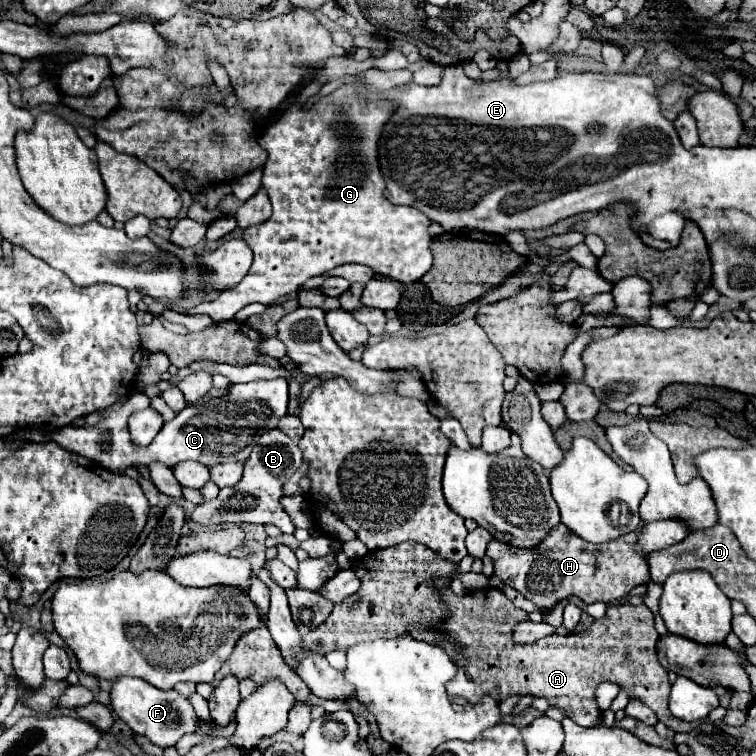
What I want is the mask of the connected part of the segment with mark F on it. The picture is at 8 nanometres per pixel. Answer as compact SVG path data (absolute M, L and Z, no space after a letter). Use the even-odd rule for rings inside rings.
M122 677L122 679L114 681L110 697L112 697L112 707L118 713L118 717L136 735L146 737L150 743L154 743L162 749L174 747L180 741L180 737L194 733L198 729L198 725L196 725L198 717L196 717L192 703L188 701L188 697L180 695L178 691L162 691L144 679Z

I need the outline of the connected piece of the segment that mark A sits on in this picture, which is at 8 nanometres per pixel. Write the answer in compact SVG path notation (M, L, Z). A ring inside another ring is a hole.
M436 581L436 589L450 605L448 621L444 621L446 635L458 639L470 653L470 679L484 695L500 701L512 695L544 697L552 707L564 711L574 723L592 727L600 719L594 691L600 683L610 681L628 693L628 699L640 699L654 709L658 719L672 731L690 731L686 721L676 719L668 711L670 683L668 673L656 659L658 633L650 609L642 605L610 605L602 619L596 619L586 631L570 635L548 635L532 645L516 645L512 641L512 627L528 619L528 613L514 607L498 589L486 587L482 591L468 591L458 599L444 581Z

